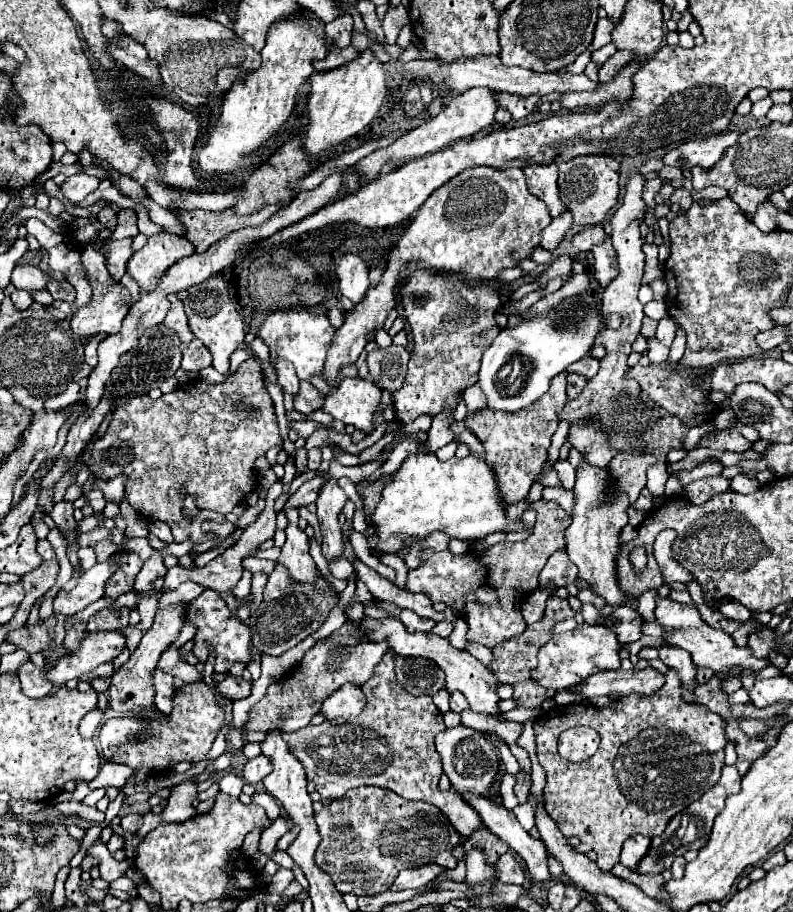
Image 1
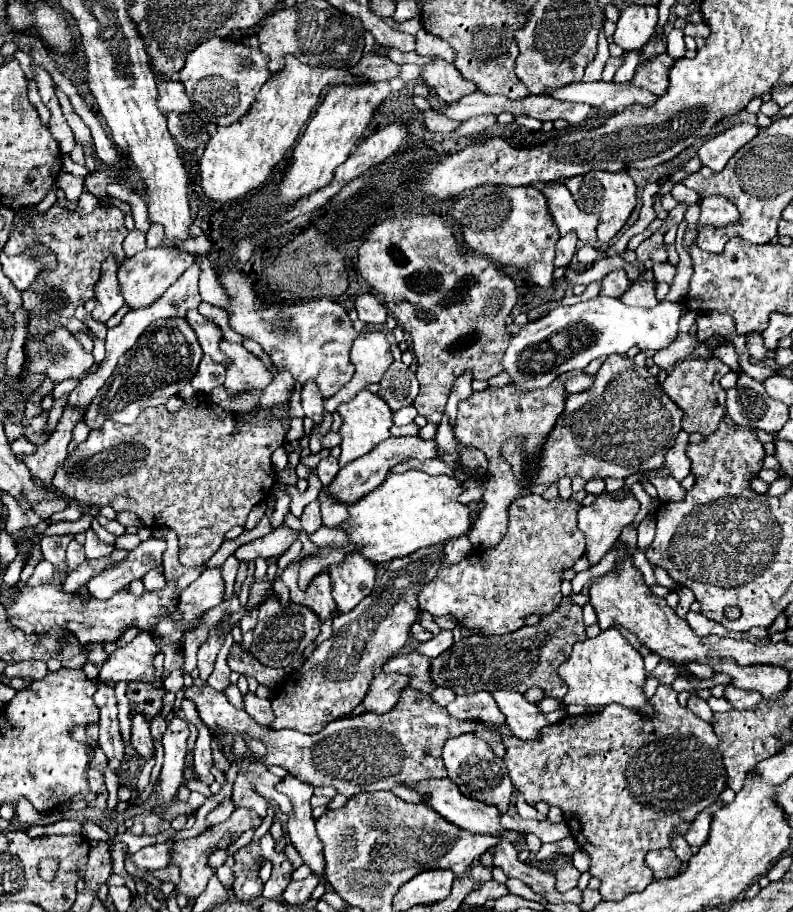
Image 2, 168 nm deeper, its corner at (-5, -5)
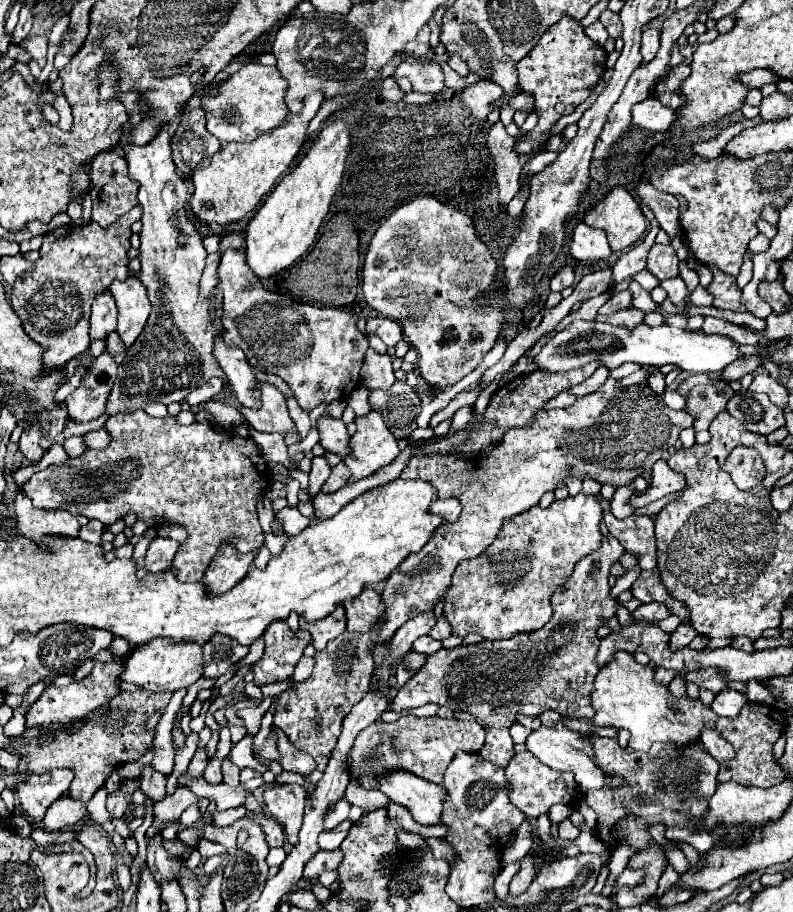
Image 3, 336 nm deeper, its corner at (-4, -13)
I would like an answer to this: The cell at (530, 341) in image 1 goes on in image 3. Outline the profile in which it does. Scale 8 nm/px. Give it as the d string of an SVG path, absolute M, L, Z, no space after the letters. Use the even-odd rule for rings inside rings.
M575 320L565 330L553 334L549 338L541 352L533 356L533 364L539 372L557 374L567 372L575 368L583 368L591 362L603 364L607 370L619 368L623 362L635 362L635 364L677 364L683 370L689 372L719 372L725 366L729 366L733 360L741 358L737 352L737 346L725 338L725 336L705 336L699 332L687 332L681 328L675 328L667 322L659 326L649 326L645 322L639 322L637 326L615 326L609 322L587 322L587 320Z

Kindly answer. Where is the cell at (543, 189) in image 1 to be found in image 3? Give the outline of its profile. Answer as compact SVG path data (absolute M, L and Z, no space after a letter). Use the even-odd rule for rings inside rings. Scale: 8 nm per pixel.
M577 220L573 224L569 250L571 250L571 256L581 262L607 260L611 254L611 248L607 244L607 234L599 228L591 228Z

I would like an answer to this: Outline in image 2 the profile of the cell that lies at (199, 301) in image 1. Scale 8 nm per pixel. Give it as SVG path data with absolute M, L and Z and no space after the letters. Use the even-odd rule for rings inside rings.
M220 342L220 348L226 356L232 358L232 364L228 366L226 382L224 382L228 396L236 398L238 394L252 392L252 390L262 392L272 382L270 370L242 344Z

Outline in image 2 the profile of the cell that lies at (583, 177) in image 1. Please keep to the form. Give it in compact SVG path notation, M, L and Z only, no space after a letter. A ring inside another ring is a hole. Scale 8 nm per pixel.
M588 172L584 176L574 176L564 180L564 186L570 190L574 196L576 204L584 212L598 212L600 214L600 224L598 224L598 240L600 242L610 242L620 228L626 224L630 218L632 210L636 208L636 186L628 172Z

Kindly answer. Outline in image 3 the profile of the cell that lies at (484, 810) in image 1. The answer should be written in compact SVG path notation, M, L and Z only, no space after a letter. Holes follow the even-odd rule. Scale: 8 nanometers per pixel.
M391 772L379 776L379 790L387 794L391 802L407 806L419 824L441 824L443 800L447 796L447 790L441 784L427 782L407 772Z

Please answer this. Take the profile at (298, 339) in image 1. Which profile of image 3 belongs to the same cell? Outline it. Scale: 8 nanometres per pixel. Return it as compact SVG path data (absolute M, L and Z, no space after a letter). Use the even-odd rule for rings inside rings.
M225 250L217 270L219 282L213 292L223 294L223 340L243 348L247 360L263 372L283 378L305 412L311 412L321 402L345 400L359 386L363 352L369 346L355 328L355 316L339 308L301 304L289 296L265 290L245 264L241 250Z

